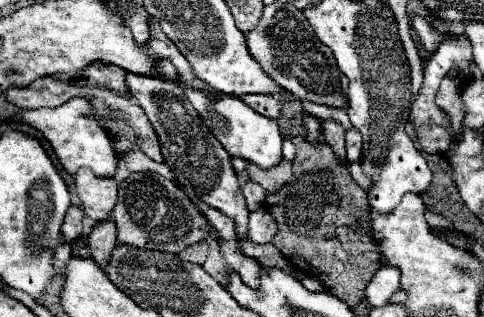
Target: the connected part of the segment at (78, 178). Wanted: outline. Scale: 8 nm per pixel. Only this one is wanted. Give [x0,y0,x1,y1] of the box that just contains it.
[74,168,118,222]

